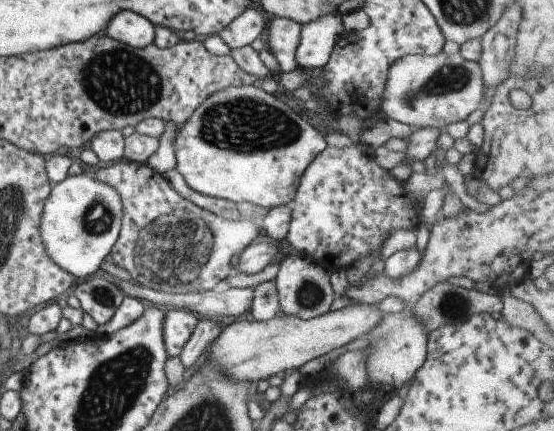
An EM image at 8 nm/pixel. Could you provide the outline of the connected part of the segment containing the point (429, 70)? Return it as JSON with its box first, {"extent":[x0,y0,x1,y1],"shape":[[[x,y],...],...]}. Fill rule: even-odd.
{"extent":[380,53,483,129],"shape":[[[459,53],[407,54],[395,61],[387,73],[380,109],[387,118],[413,129],[446,129],[451,123],[461,123],[479,107],[483,88],[483,72],[478,62],[467,61]]]}

